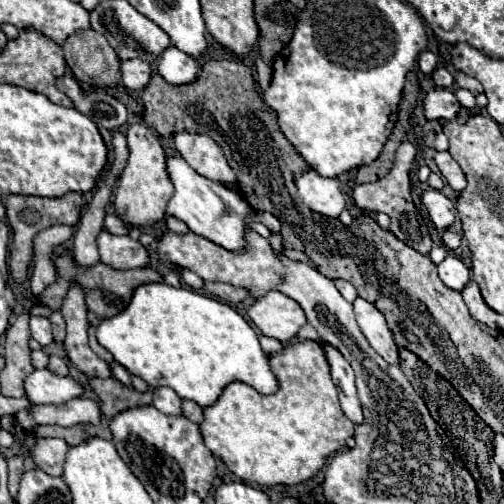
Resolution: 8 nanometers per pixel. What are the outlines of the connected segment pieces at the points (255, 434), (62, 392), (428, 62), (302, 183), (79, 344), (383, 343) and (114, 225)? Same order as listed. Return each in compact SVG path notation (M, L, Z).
M291 342L285 346L281 354L269 356L269 362L279 378L277 394L263 396L245 384L233 382L223 390L215 404L203 408L203 422L199 424L199 430L205 446L217 458L221 458L223 464L241 480L255 482L261 486L301 484L313 478L325 466L329 456L345 448L345 440L353 436L353 422L339 408L337 390L331 380L327 360L323 356L323 348L319 342Z
M47 368L43 370L33 370L25 382L25 392L31 400L33 406L37 404L63 404L71 398L77 398L83 392L83 384L69 376L57 376L49 372Z
M425 50L421 56L419 56L419 68L423 74L431 74L435 70L435 64L437 64L437 56L429 50Z
M309 170L297 178L299 198L317 214L327 218L337 218L345 210L345 182L351 180L355 172L345 172L339 178L323 178L317 172Z
M79 284L71 286L63 306L61 314L67 322L67 336L65 336L65 352L69 362L83 372L85 376L99 376L99 378L111 378L111 368L105 360L101 360L91 348L87 340L87 308L85 308L85 294Z
M357 298L353 302L353 310L355 310L355 316L357 316L357 324L359 324L363 336L369 340L371 348L385 362L397 366L399 364L399 350L397 350L397 344L393 342L391 330L387 328L383 314L363 298Z
M107 212L105 220L103 220L103 226L105 226L105 230L111 232L111 234L127 234L127 232L129 232L129 228L117 218L115 212Z

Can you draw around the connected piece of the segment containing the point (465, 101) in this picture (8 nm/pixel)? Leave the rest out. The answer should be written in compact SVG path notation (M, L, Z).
M457 88L455 90L455 96L457 96L457 102L465 108L465 110L473 110L477 104L475 104L475 96L463 88Z

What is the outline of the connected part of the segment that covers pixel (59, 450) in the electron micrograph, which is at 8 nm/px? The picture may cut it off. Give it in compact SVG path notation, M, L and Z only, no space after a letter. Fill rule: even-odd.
M41 438L37 440L33 448L33 460L49 476L63 476L63 464L65 464L67 450L69 446L65 440Z

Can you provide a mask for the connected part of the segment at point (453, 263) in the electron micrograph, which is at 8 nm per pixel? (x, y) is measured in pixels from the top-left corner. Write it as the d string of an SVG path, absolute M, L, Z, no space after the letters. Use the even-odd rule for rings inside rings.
M449 254L437 268L439 268L439 278L443 280L443 284L457 292L461 292L465 284L469 282L469 268L457 256Z

